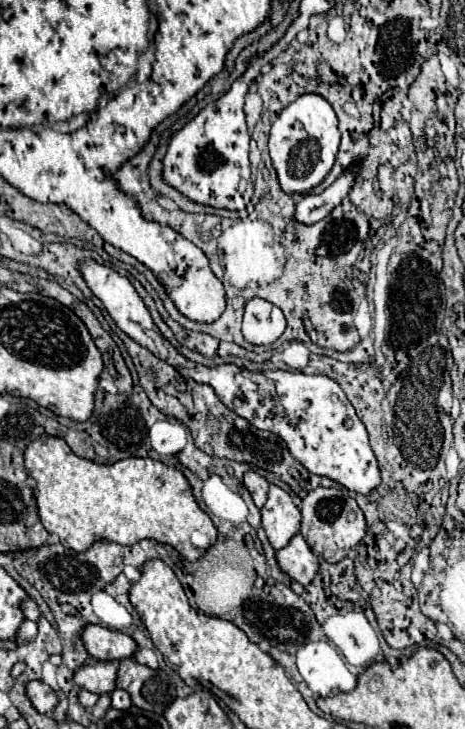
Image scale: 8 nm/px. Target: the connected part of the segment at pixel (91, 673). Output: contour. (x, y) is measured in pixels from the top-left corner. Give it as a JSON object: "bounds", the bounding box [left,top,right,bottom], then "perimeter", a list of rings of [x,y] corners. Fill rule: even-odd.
{"bounds":[75,661,117,695],"perimeter":[[[91,661],[85,667],[81,667],[81,671],[77,671],[75,683],[91,693],[103,695],[115,691],[115,677],[117,677],[117,667],[113,663]]]}

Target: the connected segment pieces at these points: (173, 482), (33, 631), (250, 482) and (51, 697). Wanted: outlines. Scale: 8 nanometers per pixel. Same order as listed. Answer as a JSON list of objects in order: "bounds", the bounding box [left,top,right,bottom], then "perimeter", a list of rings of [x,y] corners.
[{"bounds":[25,437,217,561],"perimeter":[[[41,437],[25,449],[25,467],[37,481],[37,509],[43,527],[57,535],[63,547],[73,551],[87,551],[97,541],[113,541],[119,545],[135,545],[143,539],[153,539],[177,549],[187,561],[197,561],[215,541],[217,527],[209,515],[197,505],[187,477],[161,461],[131,457],[113,465],[97,465],[93,461],[73,455],[61,437]]]},{"bounds":[17,621,37,641],"perimeter":[[[25,621],[21,625],[21,631],[17,633],[17,641],[31,641],[37,637],[37,623],[35,621]]]},{"bounds":[243,471,269,509],"perimeter":[[[247,471],[245,477],[243,477],[243,483],[247,487],[247,491],[251,493],[255,505],[261,509],[267,501],[267,493],[269,493],[269,481],[265,477],[261,477],[259,473],[255,471]]]},{"bounds":[27,681,59,713],"perimeter":[[[29,681],[27,695],[29,695],[31,703],[35,705],[35,709],[37,709],[39,713],[53,711],[53,709],[59,705],[57,693],[55,693],[47,683],[43,683],[43,681]]]}]

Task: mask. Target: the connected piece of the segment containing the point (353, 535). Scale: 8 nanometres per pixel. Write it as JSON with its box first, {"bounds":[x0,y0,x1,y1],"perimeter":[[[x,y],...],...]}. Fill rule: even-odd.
{"bounds":[299,487,365,563],"perimeter":[[[317,487],[307,493],[305,499],[299,503],[303,521],[301,521],[301,535],[309,543],[309,547],[327,563],[337,563],[347,557],[347,551],[357,547],[365,537],[365,517],[353,497],[345,495],[339,489],[325,489]]]}

